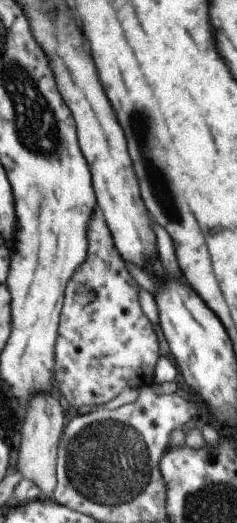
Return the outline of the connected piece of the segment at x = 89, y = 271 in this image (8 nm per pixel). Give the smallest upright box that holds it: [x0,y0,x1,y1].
[54,215,158,411]

